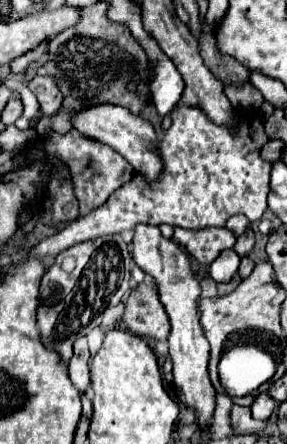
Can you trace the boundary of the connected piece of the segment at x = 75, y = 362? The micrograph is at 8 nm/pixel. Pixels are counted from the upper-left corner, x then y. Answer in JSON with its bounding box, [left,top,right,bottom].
[69,337,89,393]

